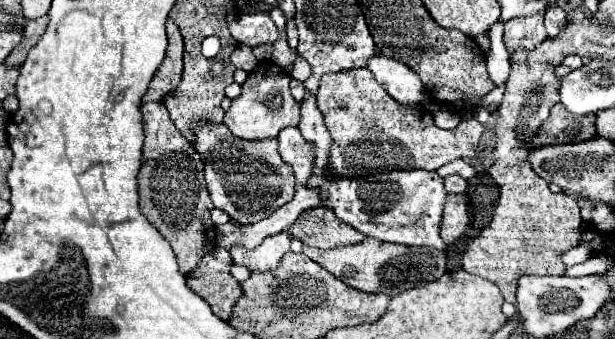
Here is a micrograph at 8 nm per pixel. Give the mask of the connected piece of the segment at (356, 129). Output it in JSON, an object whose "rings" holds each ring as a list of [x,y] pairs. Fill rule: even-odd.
{"rings":[[[365,67],[323,75],[317,105],[333,137],[327,163],[331,177],[359,177],[397,169],[435,171],[451,159],[475,163],[481,153],[478,144],[484,126],[476,118],[461,120],[451,131],[439,129],[433,125],[427,107],[399,105]]]}

